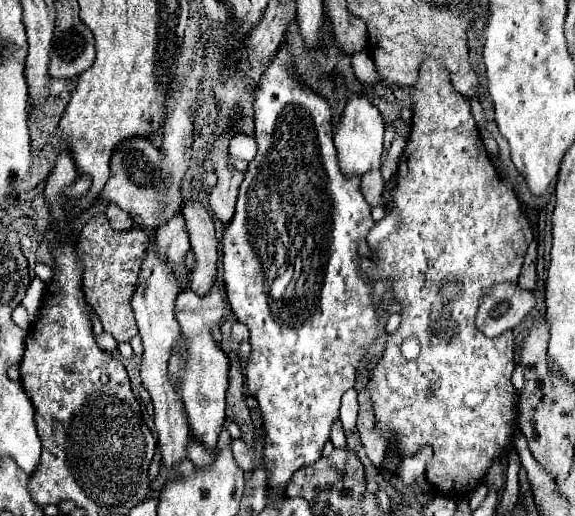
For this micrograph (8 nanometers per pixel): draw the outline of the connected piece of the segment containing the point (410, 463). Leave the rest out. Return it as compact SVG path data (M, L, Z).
M424 447L418 455L414 455L414 457L404 457L404 461L402 461L402 465L400 465L400 469L398 469L398 477L406 483L406 485L410 485L410 487L418 487L418 479L420 477L424 477L424 469L426 469L426 461L430 459L430 455L432 455L432 449L428 449L428 447Z

